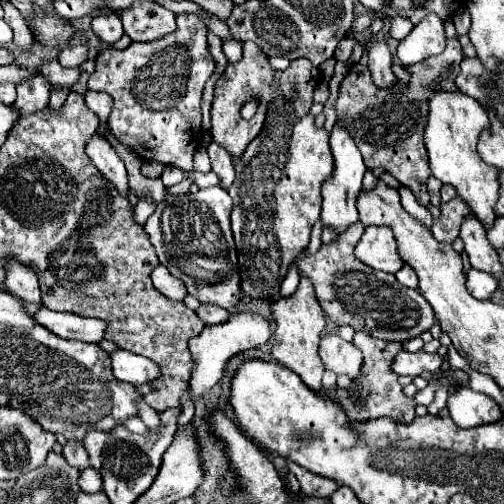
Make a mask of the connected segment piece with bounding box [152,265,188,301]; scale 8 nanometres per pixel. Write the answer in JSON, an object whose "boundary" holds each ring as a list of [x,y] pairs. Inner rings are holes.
{"boundary":[[[158,265],[154,271],[152,271],[152,283],[154,283],[154,287],[162,293],[162,295],[166,295],[168,299],[184,299],[186,295],[188,295],[188,291],[186,291],[186,287],[184,287],[184,283],[180,281],[180,279],[176,279],[174,275],[170,275],[170,271],[164,267],[164,265]]]}

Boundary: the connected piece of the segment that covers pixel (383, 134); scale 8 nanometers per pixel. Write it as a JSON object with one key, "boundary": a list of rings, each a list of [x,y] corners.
{"boundary":[[[456,37],[448,39],[444,53],[428,57],[422,63],[406,67],[406,71],[410,73],[410,81],[408,83],[396,79],[396,85],[394,87],[386,87],[386,89],[376,87],[374,81],[372,81],[370,69],[366,65],[362,65],[362,63],[356,63],[348,71],[348,75],[344,77],[344,81],[340,85],[340,97],[336,101],[338,117],[346,119],[346,125],[348,125],[346,129],[354,137],[358,149],[362,151],[364,165],[368,169],[382,167],[384,171],[392,173],[404,187],[412,189],[412,193],[416,195],[416,199],[420,199],[420,203],[424,207],[428,207],[428,203],[430,203],[430,195],[428,195],[428,189],[426,189],[426,181],[430,177],[430,169],[428,169],[428,153],[426,153],[426,147],[424,147],[424,125],[428,121],[428,97],[436,89],[440,89],[440,91],[458,91],[454,79],[460,73],[460,61],[462,61],[462,47],[460,47],[458,39]]]}

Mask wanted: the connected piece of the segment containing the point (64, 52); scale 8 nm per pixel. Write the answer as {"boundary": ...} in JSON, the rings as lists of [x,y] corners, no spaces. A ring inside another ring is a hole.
{"boundary":[[[86,45],[64,47],[58,51],[58,61],[62,67],[80,67],[80,63],[86,59],[88,59],[88,47]]]}

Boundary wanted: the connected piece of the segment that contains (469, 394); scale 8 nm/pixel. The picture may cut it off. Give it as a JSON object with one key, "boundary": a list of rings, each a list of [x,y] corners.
{"boundary":[[[460,387],[448,397],[448,411],[454,423],[462,429],[494,423],[502,417],[494,399],[484,393],[476,393],[470,387]]]}

